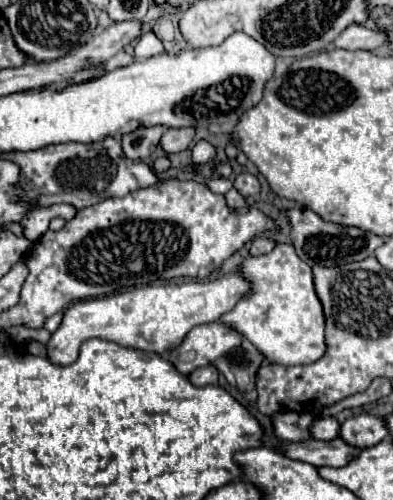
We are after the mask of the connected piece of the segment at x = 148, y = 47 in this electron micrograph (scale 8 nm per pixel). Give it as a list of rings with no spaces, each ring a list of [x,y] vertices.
[[[153,32],[143,34],[135,44],[135,60],[147,60],[161,52],[163,52],[163,42]]]

